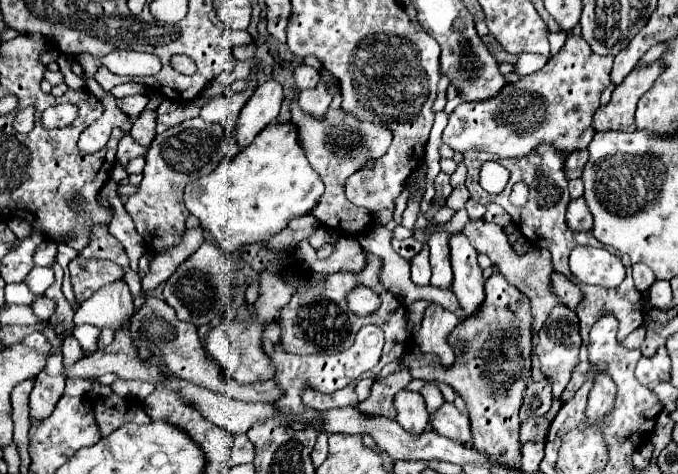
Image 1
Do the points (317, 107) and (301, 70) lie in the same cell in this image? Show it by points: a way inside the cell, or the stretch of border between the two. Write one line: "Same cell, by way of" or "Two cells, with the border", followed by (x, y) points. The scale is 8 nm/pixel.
Two cells, with the border (298, 91), (313, 89), (318, 84), (318, 81), (321, 79), (321, 76), (323, 74)

